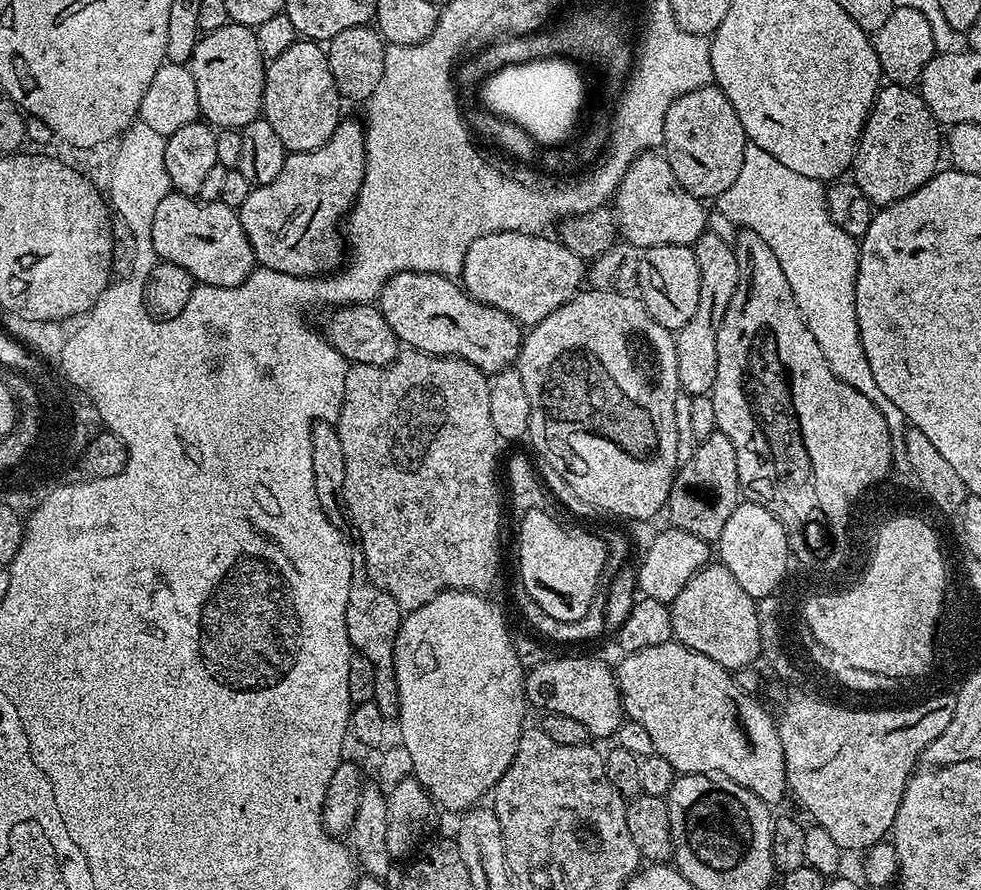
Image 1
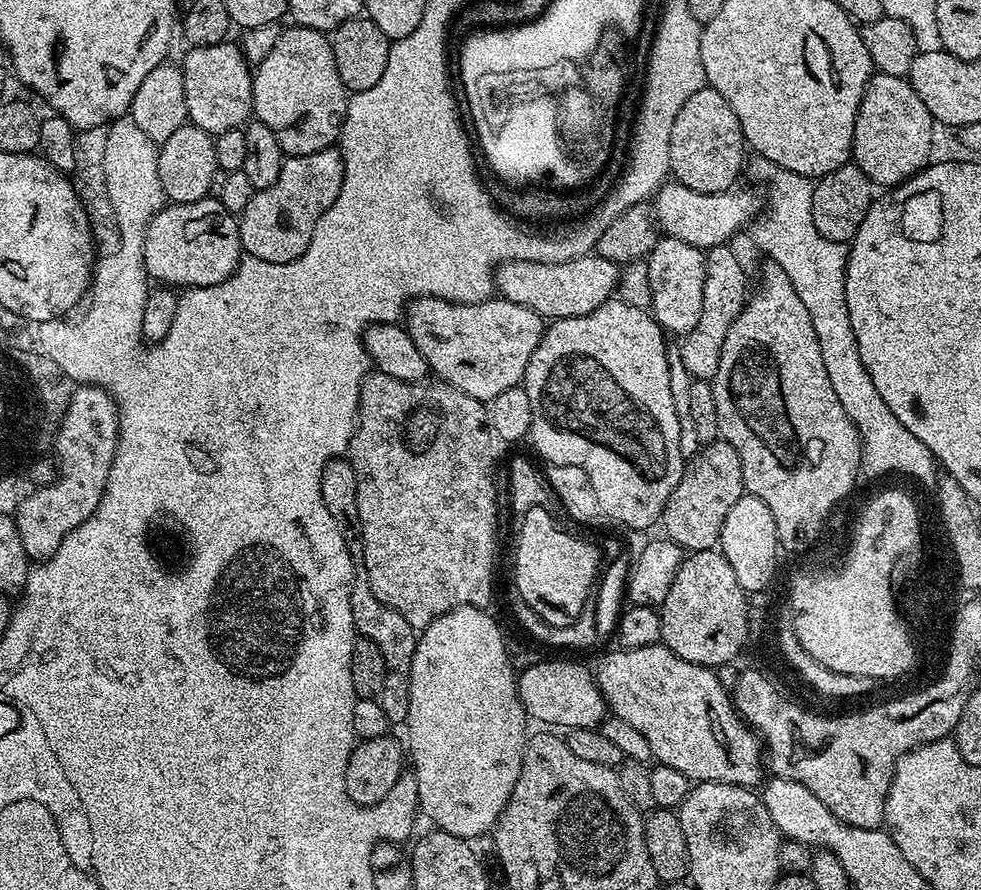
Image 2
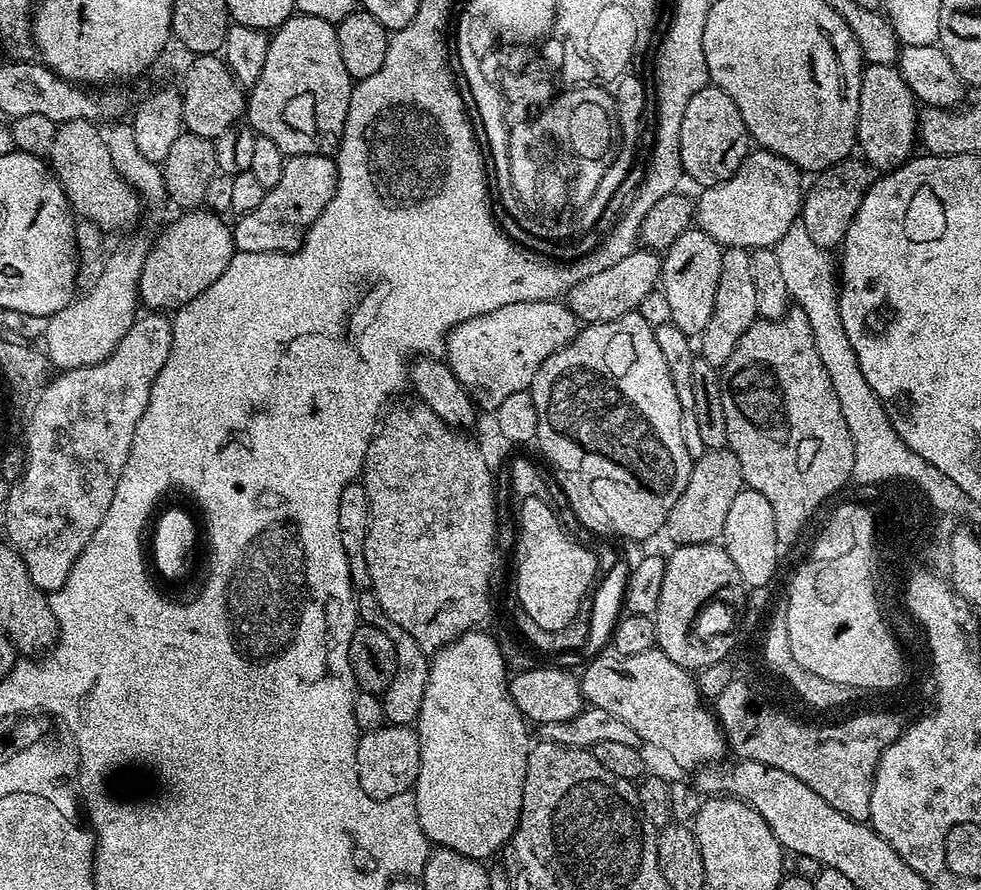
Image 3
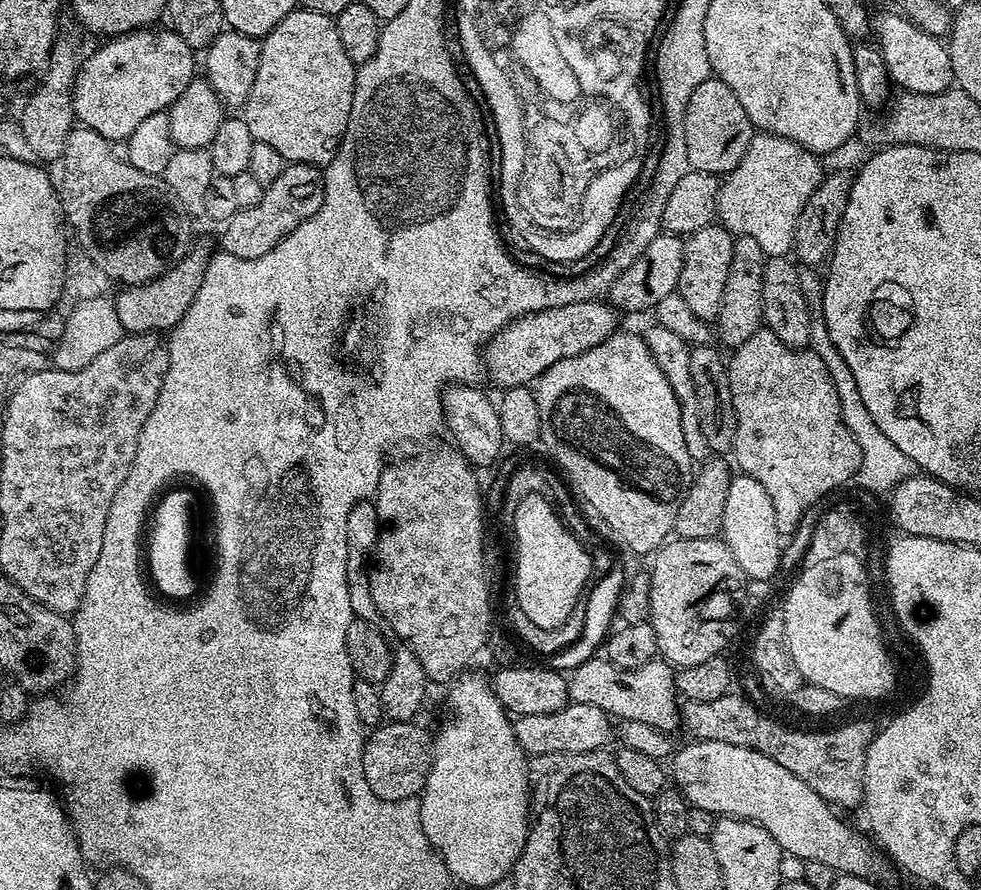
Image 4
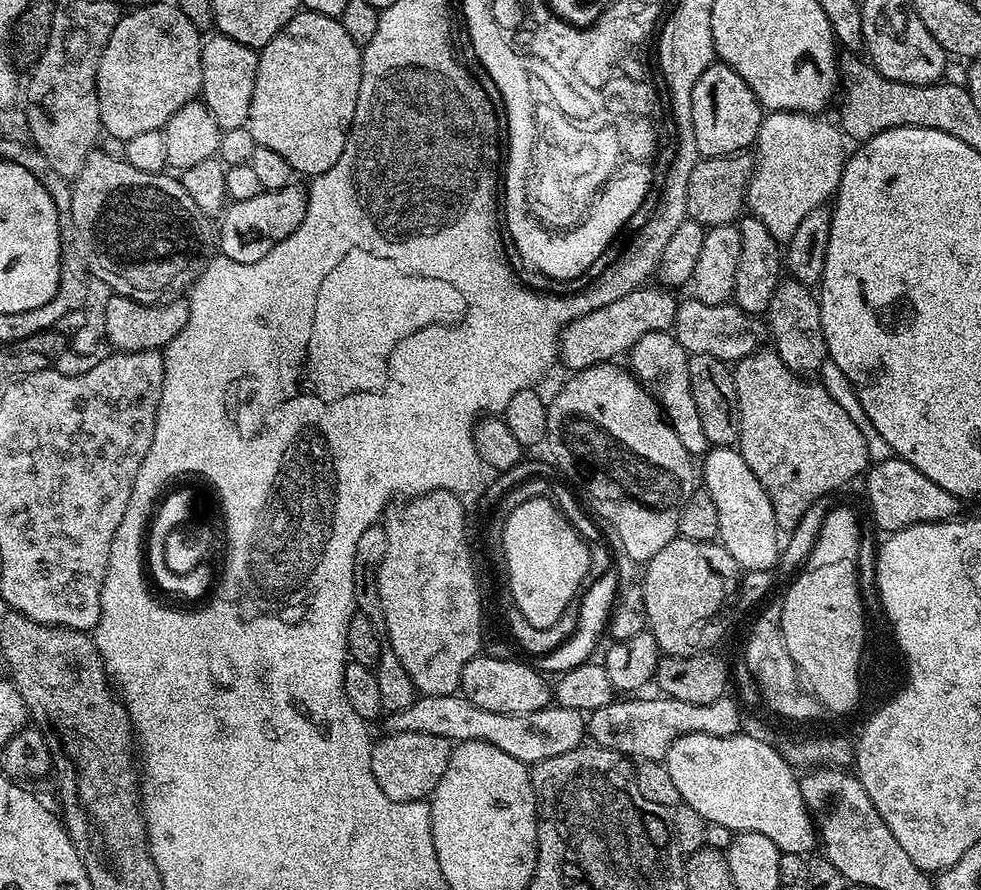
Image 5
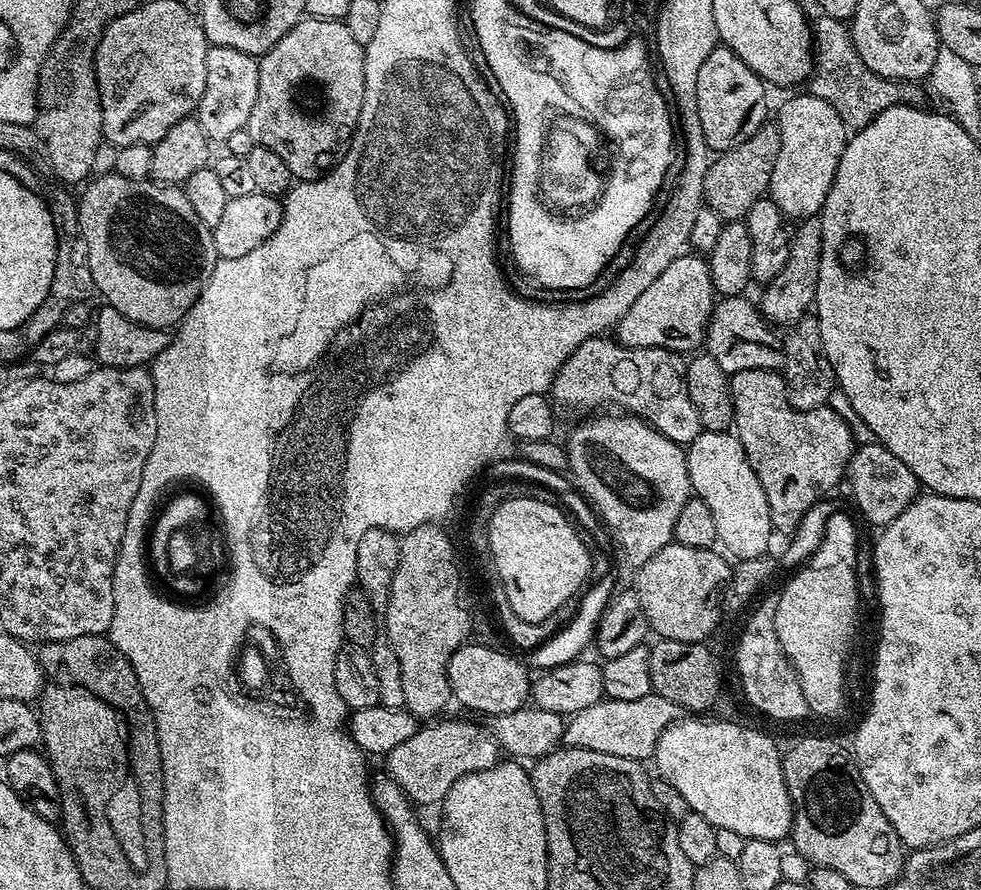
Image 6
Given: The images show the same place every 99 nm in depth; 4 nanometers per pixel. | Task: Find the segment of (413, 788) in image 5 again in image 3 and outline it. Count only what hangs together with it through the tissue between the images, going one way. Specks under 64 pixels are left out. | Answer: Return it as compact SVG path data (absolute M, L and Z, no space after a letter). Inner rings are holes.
M385 726L364 732L356 751L358 782L362 790L375 800L395 801L404 791L411 789L418 778L420 765L420 739L408 726Z

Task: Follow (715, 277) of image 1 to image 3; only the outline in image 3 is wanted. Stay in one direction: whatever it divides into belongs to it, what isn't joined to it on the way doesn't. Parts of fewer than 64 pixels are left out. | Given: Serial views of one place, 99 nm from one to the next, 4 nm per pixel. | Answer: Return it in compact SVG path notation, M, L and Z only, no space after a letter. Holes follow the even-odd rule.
M724 248L722 270L718 274L718 294L714 294L714 314L710 314L706 330L698 337L699 355L717 370L723 368L730 354L734 354L734 346L738 346L742 334L746 334L746 330L756 323L757 310L758 297L754 294L748 252L742 248Z

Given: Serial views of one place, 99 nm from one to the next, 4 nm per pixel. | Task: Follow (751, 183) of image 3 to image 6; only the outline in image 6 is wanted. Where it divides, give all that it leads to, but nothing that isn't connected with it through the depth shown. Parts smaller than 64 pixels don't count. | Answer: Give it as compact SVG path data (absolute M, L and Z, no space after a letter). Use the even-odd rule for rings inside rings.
M811 94L803 95L790 97L774 116L774 123L780 130L780 149L767 191L778 210L792 222L819 217L850 135L830 102Z

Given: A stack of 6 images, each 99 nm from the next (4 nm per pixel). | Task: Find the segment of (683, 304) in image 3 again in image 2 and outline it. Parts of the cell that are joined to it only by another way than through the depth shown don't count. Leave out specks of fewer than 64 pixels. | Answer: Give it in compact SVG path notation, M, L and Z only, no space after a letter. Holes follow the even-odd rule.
M664 236L657 239L654 250L646 257L649 268L650 293L653 300L650 315L665 333L683 334L698 326L698 317L702 314L702 286L706 282L705 253L682 242L676 236Z

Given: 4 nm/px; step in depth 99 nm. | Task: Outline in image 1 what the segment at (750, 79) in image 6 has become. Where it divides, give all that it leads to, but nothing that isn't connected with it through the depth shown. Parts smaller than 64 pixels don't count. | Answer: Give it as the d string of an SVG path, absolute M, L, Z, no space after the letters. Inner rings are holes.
M694 86L682 94L666 110L664 119L663 155L668 157L674 178L690 194L708 202L711 196L720 196L737 187L742 170L742 158L746 147L746 137L734 106L715 86Z

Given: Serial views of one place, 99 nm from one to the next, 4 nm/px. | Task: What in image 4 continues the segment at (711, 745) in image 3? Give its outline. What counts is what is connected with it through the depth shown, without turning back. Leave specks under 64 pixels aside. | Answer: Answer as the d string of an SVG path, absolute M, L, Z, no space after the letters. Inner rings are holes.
M596 654L572 669L567 677L568 698L573 704L583 702L586 706L598 706L617 721L633 720L646 722L661 730L669 730L681 723L682 708L678 703L676 672L673 665L657 658L646 662L646 666L623 668L614 666L603 655Z

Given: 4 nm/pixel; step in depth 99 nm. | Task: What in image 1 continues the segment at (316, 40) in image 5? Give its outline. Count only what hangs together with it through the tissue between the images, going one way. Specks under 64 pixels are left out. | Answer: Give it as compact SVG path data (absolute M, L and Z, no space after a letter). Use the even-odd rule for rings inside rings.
M298 38L278 58L267 61L262 81L262 116L274 126L289 152L318 150L340 125L342 97L330 74L328 53L317 41Z

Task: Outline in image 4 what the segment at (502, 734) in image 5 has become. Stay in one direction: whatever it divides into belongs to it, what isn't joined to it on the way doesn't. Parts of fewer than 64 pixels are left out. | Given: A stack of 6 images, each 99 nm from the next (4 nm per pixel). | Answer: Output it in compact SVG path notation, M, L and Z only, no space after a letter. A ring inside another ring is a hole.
M583 702L568 703L554 714L526 714L515 717L512 725L514 734L529 757L542 754L586 754L607 749L614 740L614 720L598 706L586 706Z

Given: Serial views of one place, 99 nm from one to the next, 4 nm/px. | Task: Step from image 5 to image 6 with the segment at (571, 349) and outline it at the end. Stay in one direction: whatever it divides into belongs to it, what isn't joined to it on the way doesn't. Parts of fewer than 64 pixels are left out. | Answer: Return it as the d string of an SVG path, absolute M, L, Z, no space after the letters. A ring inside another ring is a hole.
M700 254L679 256L658 274L646 291L638 294L634 306L630 306L628 313L615 325L615 339L627 348L665 348L677 354L695 353L705 343L717 300L718 293L712 283L712 270L707 259Z

